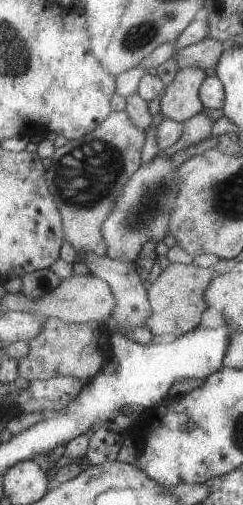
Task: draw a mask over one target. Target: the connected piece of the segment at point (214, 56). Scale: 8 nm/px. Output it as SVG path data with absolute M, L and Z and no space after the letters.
M206 36L198 43L188 45L175 54L177 70L185 67L197 67L203 70L216 68L227 44L211 36Z

